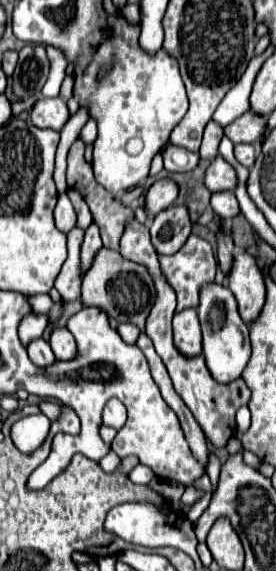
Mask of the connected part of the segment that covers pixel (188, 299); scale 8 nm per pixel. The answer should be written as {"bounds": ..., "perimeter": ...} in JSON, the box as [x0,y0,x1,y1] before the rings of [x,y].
{"bounds":[160,235,218,311],"perimeter":[[[190,235],[178,253],[160,255],[160,265],[178,295],[176,311],[198,307],[198,291],[204,283],[212,283],[218,267],[210,243],[196,235]]]}

